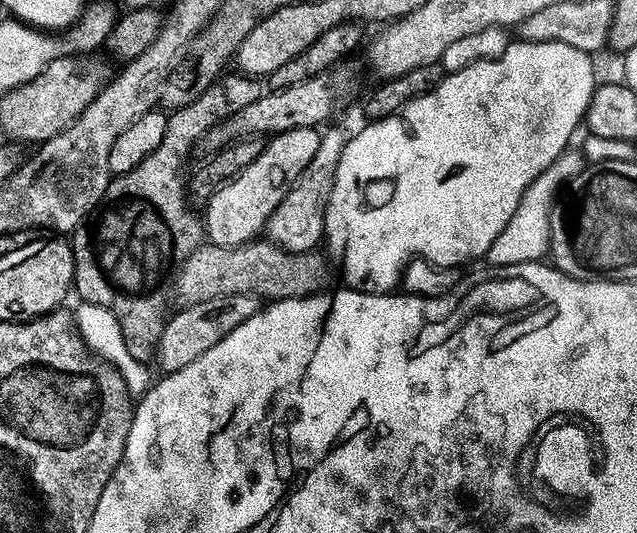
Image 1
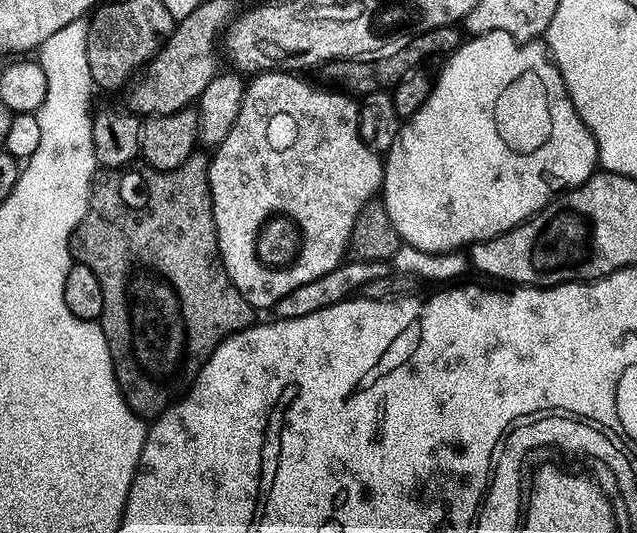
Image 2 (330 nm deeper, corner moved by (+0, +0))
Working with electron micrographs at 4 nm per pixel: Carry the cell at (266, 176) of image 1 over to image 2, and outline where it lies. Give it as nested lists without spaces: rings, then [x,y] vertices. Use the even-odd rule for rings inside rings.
[[[264,70],[247,81],[238,116],[234,118],[232,129],[220,144],[215,145],[208,161],[208,189],[212,195],[212,213],[216,223],[216,237],[220,247],[220,257],[232,284],[240,291],[242,298],[250,302],[253,310],[275,309],[278,298],[290,294],[297,286],[314,282],[322,274],[330,274],[345,259],[350,248],[352,228],[358,214],[384,187],[384,160],[360,136],[360,106],[353,97],[319,83],[311,84],[303,80],[303,75],[292,70]]]

